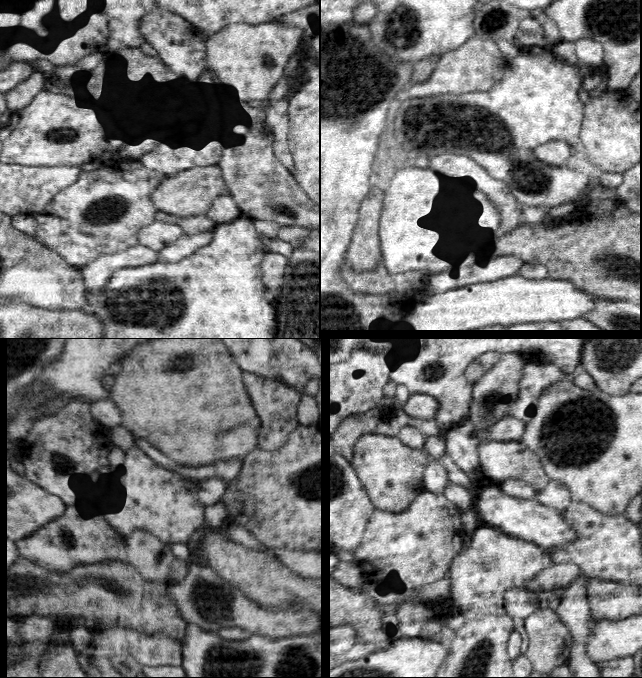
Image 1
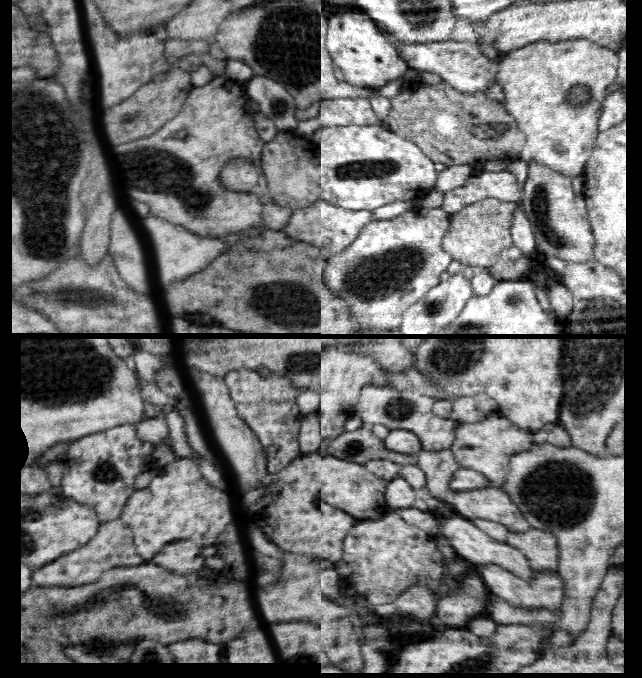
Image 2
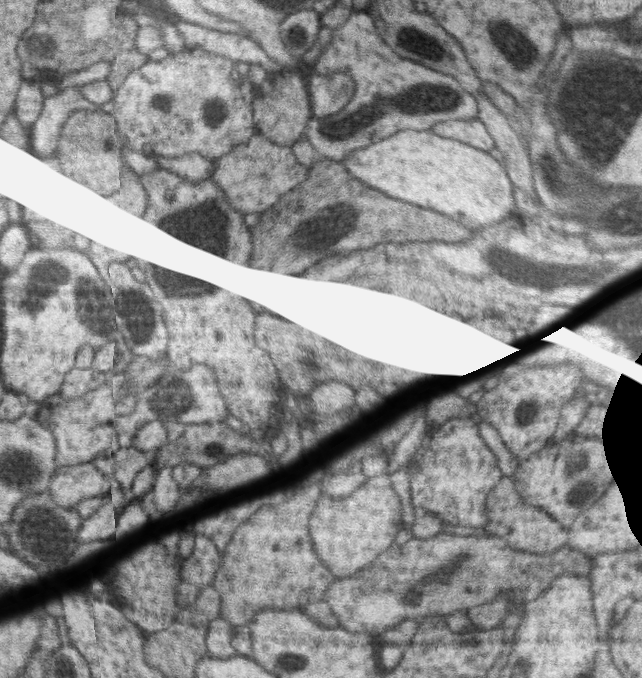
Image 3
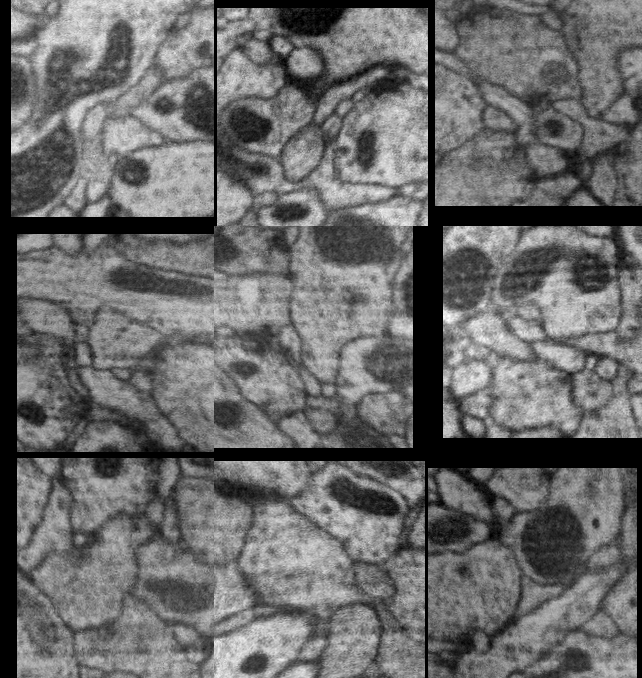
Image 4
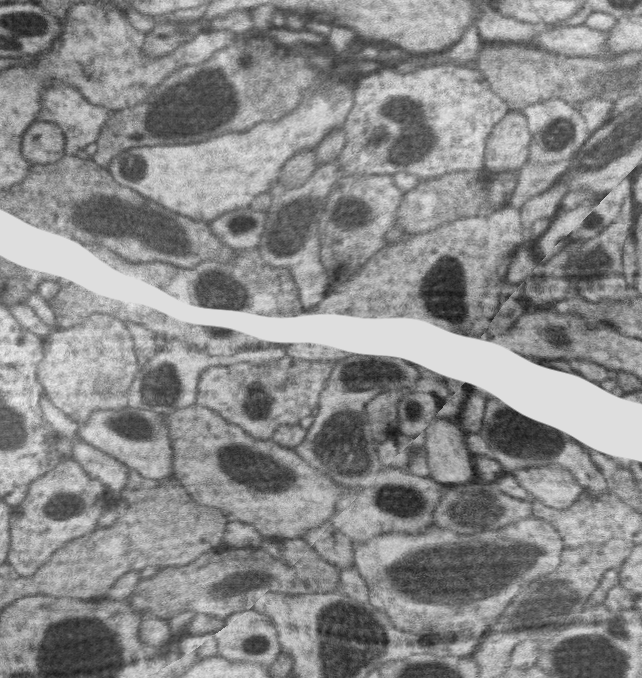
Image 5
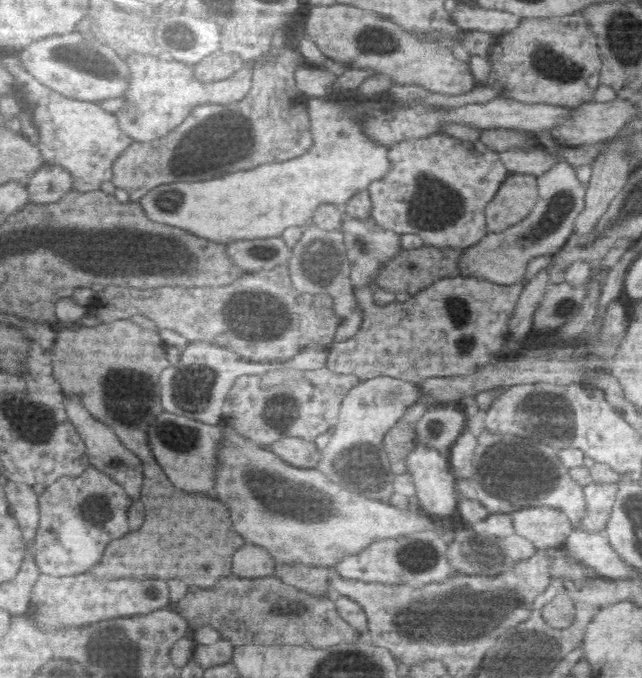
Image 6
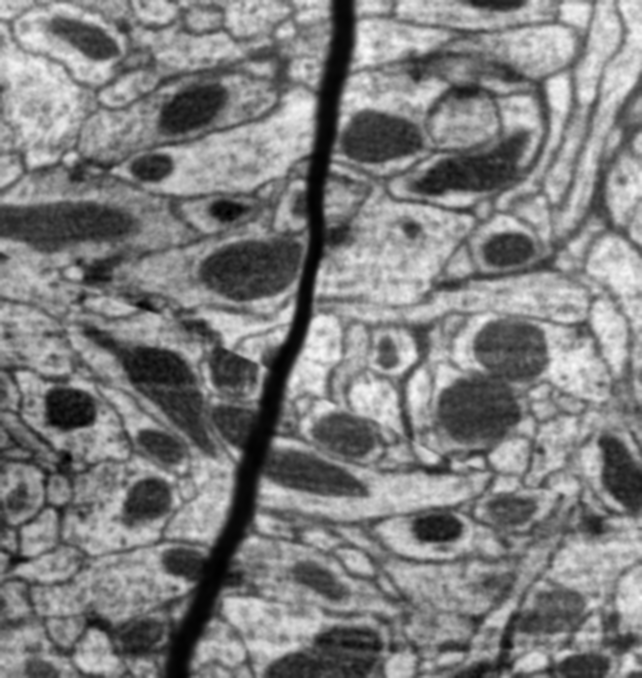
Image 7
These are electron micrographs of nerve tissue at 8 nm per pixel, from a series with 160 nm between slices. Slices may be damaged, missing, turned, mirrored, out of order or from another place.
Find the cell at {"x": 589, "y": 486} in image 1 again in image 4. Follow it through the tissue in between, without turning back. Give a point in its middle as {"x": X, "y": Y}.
{"x": 588, "y": 389}

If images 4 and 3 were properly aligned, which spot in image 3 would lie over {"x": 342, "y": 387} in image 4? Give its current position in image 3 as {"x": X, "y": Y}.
{"x": 238, "y": 420}

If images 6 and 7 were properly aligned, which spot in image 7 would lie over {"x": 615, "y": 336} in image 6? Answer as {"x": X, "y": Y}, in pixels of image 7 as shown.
{"x": 589, "y": 275}

